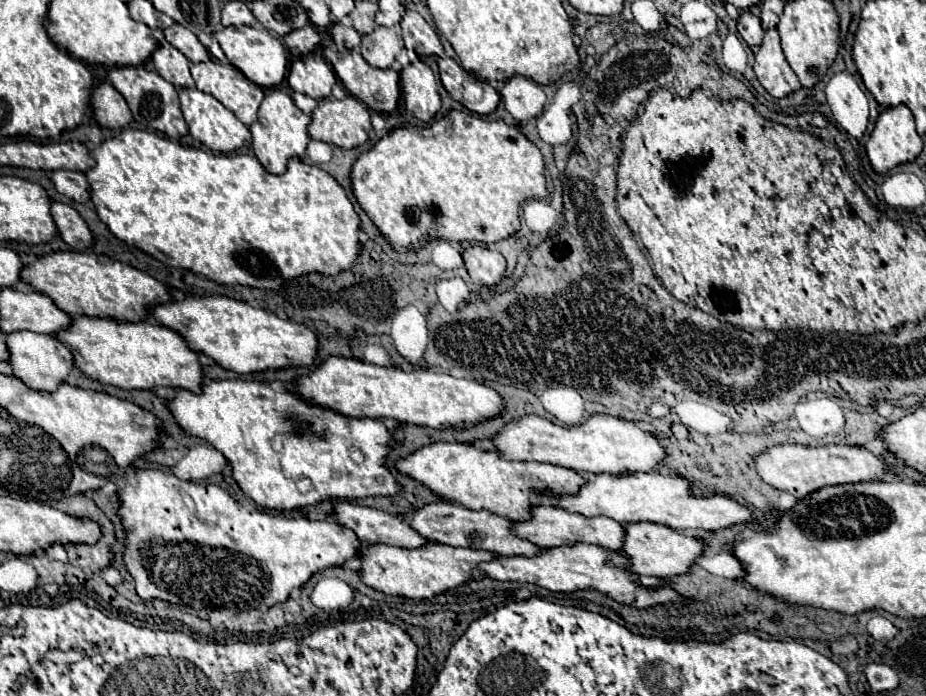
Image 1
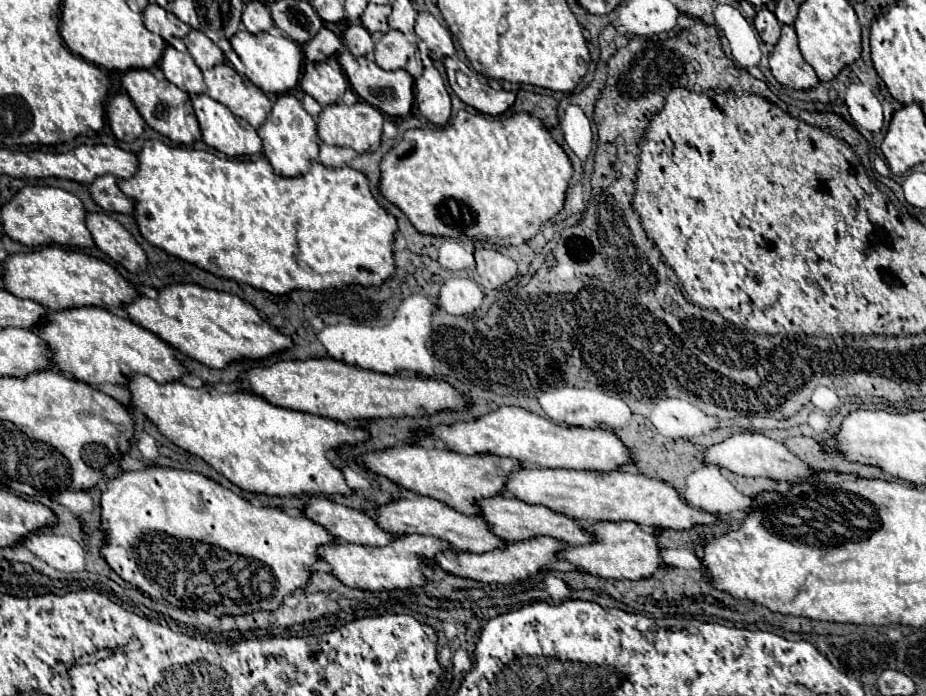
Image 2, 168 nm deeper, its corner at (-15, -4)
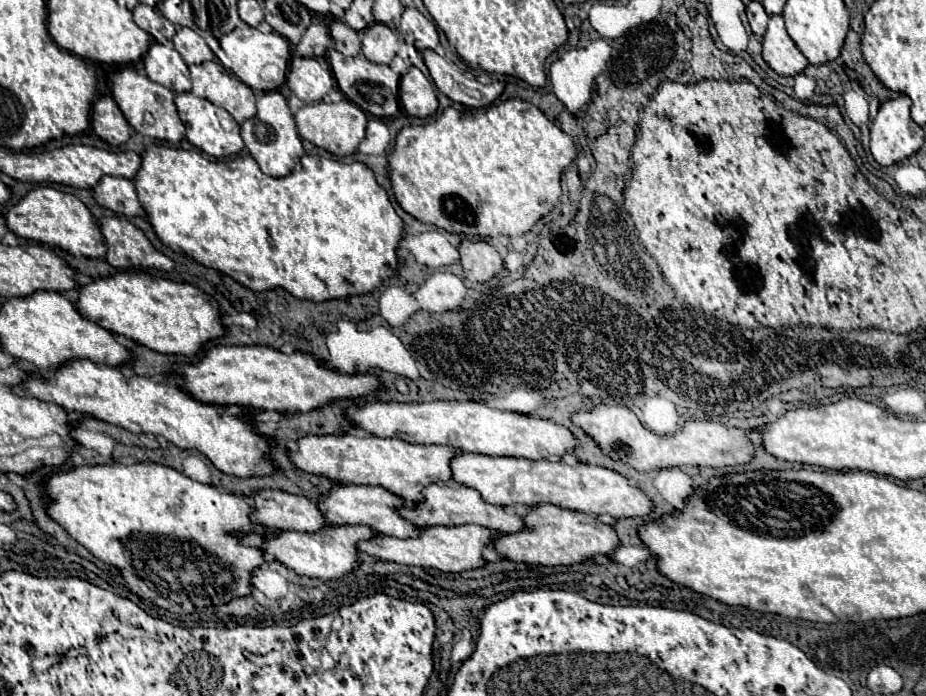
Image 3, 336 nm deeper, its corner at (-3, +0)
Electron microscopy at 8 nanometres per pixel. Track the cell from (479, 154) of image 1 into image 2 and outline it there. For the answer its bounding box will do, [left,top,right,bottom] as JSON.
[380,111,572,245]

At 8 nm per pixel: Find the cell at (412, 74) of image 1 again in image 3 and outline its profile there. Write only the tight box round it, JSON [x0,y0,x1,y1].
[399,67,438,118]

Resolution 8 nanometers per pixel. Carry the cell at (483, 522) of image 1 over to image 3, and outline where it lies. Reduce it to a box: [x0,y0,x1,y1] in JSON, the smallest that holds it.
[318,485,416,539]

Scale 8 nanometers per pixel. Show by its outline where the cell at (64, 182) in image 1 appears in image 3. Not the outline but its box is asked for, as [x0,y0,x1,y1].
[92,175,144,217]

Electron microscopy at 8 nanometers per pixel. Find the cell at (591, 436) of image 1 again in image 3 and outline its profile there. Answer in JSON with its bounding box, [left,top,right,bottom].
[346,401,580,461]

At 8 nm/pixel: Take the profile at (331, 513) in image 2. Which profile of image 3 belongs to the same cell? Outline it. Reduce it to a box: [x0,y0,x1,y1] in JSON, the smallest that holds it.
[250,489,330,533]

